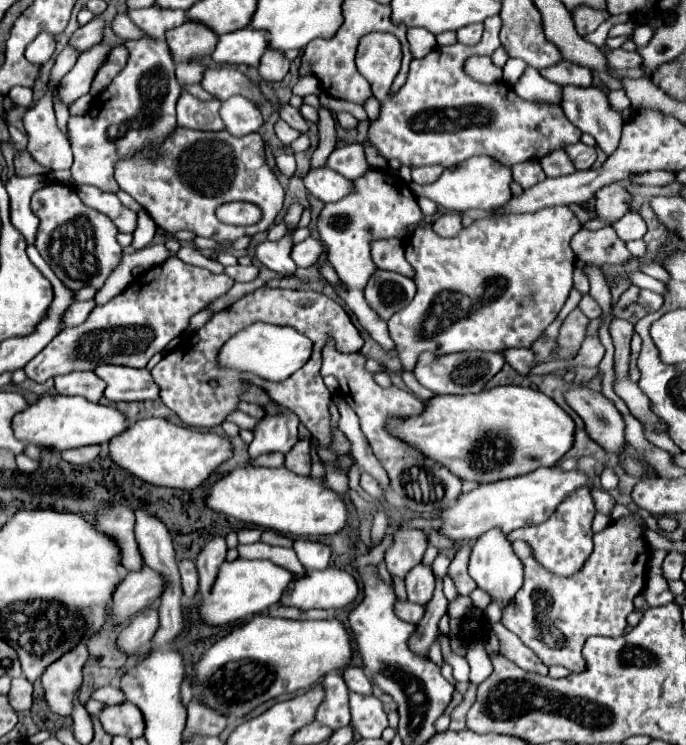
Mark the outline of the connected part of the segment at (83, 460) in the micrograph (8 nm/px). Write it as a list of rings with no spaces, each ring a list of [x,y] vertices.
[[[98,444],[82,446],[82,448],[74,448],[74,450],[62,452],[62,458],[68,460],[70,464],[88,464],[100,454],[100,450],[102,450],[102,446],[98,446]]]

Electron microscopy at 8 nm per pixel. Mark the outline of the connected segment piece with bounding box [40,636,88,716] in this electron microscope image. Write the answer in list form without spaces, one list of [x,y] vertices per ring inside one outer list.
[[[88,636],[72,648],[72,652],[54,660],[42,674],[46,702],[52,712],[60,716],[72,714],[72,694],[82,684],[82,668],[88,660]]]

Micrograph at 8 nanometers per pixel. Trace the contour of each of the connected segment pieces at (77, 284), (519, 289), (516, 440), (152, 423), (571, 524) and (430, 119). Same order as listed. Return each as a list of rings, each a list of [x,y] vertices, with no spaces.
[[[50,182],[32,194],[32,212],[40,218],[36,248],[62,284],[72,290],[80,290],[84,286],[100,290],[122,260],[122,246],[116,240],[116,224],[112,224],[112,220],[102,212],[88,208],[78,198],[74,186],[56,182]]]
[[[554,206],[554,208],[542,208],[534,214],[504,214],[504,216],[494,216],[486,220],[476,220],[470,228],[464,228],[456,238],[442,238],[434,232],[432,224],[422,224],[412,232],[412,236],[404,242],[406,246],[406,260],[414,266],[416,270],[416,296],[414,300],[402,310],[402,314],[394,314],[392,320],[388,322],[388,332],[400,352],[400,360],[404,364],[404,370],[412,370],[416,364],[416,358],[420,352],[430,350],[432,354],[450,354],[450,352],[460,352],[460,350],[492,350],[492,352],[502,352],[502,348],[530,348],[536,338],[542,336],[546,326],[554,322],[558,316],[560,308],[564,306],[570,290],[572,290],[572,272],[574,272],[574,252],[570,248],[570,238],[580,230],[578,218],[570,212],[568,206]]]
[[[496,386],[478,394],[438,394],[426,402],[422,414],[390,418],[386,430],[400,438],[400,442],[420,450],[426,458],[446,464],[446,468],[460,480],[472,480],[478,484],[490,484],[534,472],[536,468],[552,466],[574,442],[572,418],[544,392],[522,386]]]
[[[164,418],[138,420],[108,442],[108,456],[116,462],[116,466],[128,470],[142,482],[182,490],[192,490],[200,486],[222,462],[230,458],[230,454],[232,444],[226,436],[196,432],[192,428],[170,424]]]
[[[580,488],[580,492],[572,492],[572,496],[568,496],[568,500],[564,500],[564,504],[560,504],[560,508],[556,508],[556,512],[544,524],[514,530],[508,534],[508,540],[528,542],[534,558],[548,572],[558,574],[558,576],[572,576],[580,570],[580,566],[584,566],[584,562],[592,554],[594,514],[596,514],[596,508],[594,508],[590,488]]]
[[[492,16],[484,21],[481,41],[475,46],[436,46],[428,56],[412,60],[410,76],[402,90],[390,98],[388,90],[400,70],[400,42],[394,34],[370,32],[362,36],[356,50],[358,72],[370,82],[372,94],[380,102],[380,114],[370,122],[370,142],[386,160],[400,160],[408,168],[442,164],[456,166],[472,156],[492,156],[512,168],[526,160],[540,160],[556,148],[580,142],[580,130],[568,126],[558,104],[536,104],[516,96],[504,82],[482,84],[464,72],[464,62],[472,56],[490,56],[501,46],[498,32],[502,20]]]

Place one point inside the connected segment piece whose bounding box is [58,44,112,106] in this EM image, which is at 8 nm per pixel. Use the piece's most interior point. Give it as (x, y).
(76, 83)

